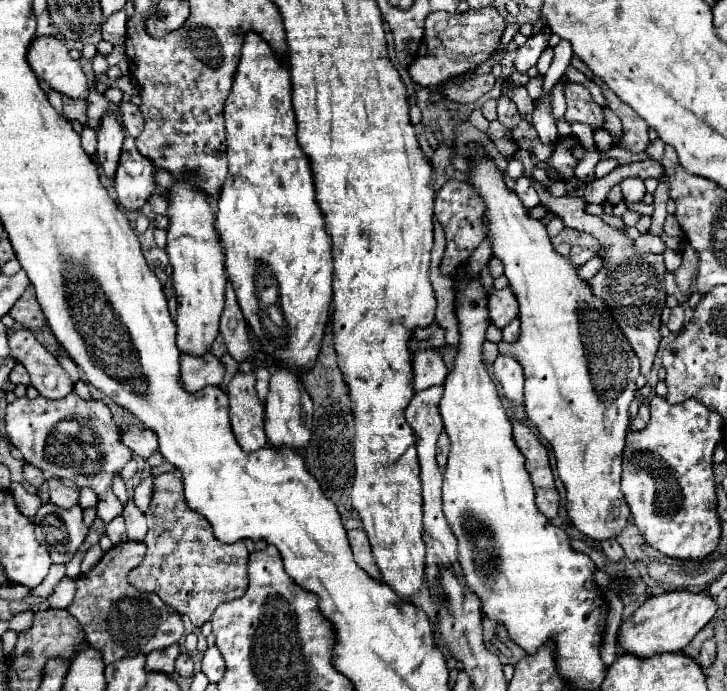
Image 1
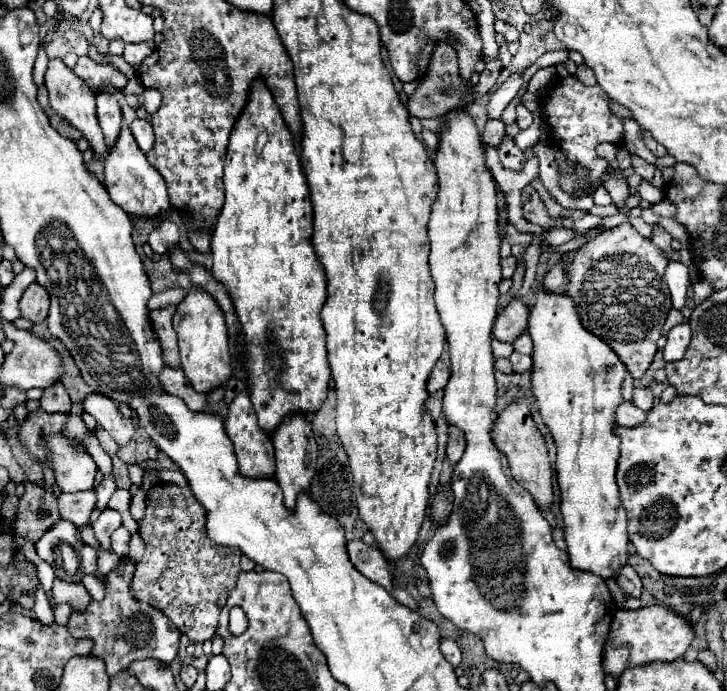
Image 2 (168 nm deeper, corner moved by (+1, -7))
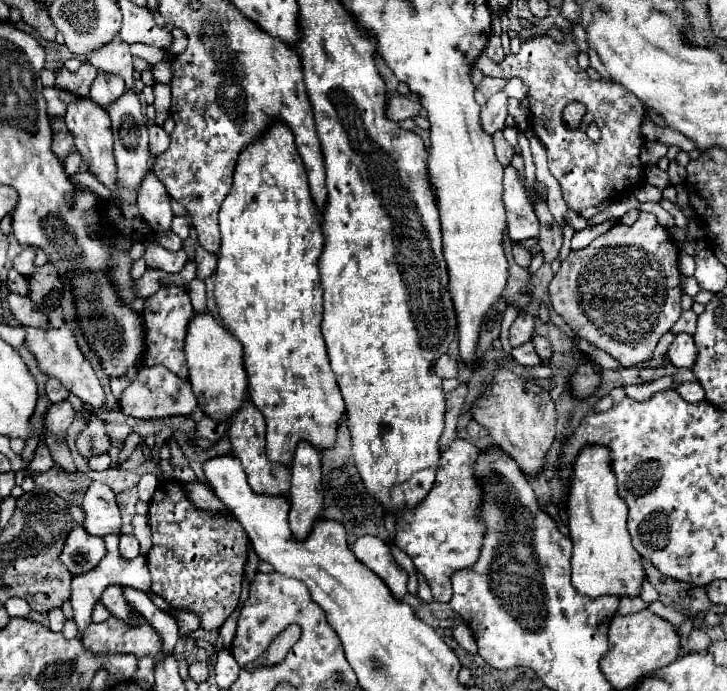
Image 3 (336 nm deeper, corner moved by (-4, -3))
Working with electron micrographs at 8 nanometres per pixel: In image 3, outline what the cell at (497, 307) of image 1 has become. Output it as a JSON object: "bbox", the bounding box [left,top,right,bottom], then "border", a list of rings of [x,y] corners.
{"bbox":[508,312,534,348],"border":[[[520,312],[518,318],[514,320],[514,324],[510,326],[510,336],[508,336],[510,344],[516,348],[516,346],[528,342],[532,338],[532,334],[534,334],[534,318],[526,312]]]}

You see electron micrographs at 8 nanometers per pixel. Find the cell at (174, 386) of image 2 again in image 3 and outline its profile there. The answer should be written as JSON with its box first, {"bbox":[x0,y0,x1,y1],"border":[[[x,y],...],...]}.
{"bbox":[118,366,198,420],"border":[[[164,366],[142,368],[118,400],[118,408],[122,414],[132,416],[132,418],[140,418],[140,420],[166,418],[166,416],[188,416],[196,406],[198,406],[198,402],[196,402],[192,388],[190,388],[190,382],[176,378]]]}

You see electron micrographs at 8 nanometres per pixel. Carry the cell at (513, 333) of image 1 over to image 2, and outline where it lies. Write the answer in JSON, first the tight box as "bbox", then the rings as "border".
{"bbox":[513,332,533,354],"border":[[[523,332],[523,334],[519,336],[519,340],[513,342],[513,348],[515,348],[515,352],[519,352],[519,354],[531,354],[531,352],[533,352],[533,342],[531,342],[529,334]]]}

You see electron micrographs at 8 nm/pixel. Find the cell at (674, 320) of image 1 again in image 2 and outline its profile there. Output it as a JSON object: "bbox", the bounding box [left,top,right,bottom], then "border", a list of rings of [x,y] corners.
{"bbox":[663,322,691,362],"border":[[[681,322],[677,324],[675,328],[671,328],[671,332],[667,334],[667,344],[663,348],[663,358],[667,362],[673,362],[673,360],[681,360],[687,346],[689,346],[689,340],[691,340],[691,328],[689,328],[689,322]]]}

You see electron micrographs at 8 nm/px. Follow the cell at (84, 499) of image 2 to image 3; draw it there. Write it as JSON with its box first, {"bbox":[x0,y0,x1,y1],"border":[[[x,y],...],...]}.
{"bbox":[84,482,122,536],"border":[[[92,482],[84,494],[84,528],[92,536],[122,534],[122,516],[116,504],[116,494],[102,482]]]}

